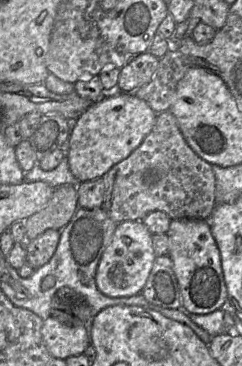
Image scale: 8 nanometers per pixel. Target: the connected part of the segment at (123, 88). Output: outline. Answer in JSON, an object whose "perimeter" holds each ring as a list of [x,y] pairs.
{"perimeter":[[[149,52],[139,54],[125,66],[119,68],[116,89],[119,92],[133,93],[151,80],[157,66],[157,57]]]}

